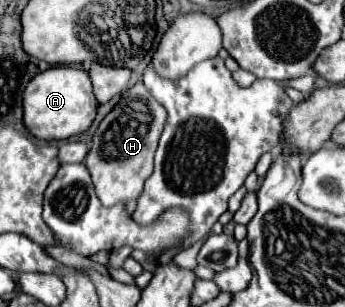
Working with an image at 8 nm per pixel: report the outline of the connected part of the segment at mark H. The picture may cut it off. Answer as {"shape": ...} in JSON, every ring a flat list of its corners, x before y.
{"shape":[[142,82,126,90,120,102,114,106,114,110,100,122,92,136,90,152,84,164,92,176,96,196,100,198,102,206,128,204,130,200,138,200,138,196,142,196,142,188,150,178,150,172,154,170,152,160,164,122,166,122,164,106,158,104,148,94]]}

